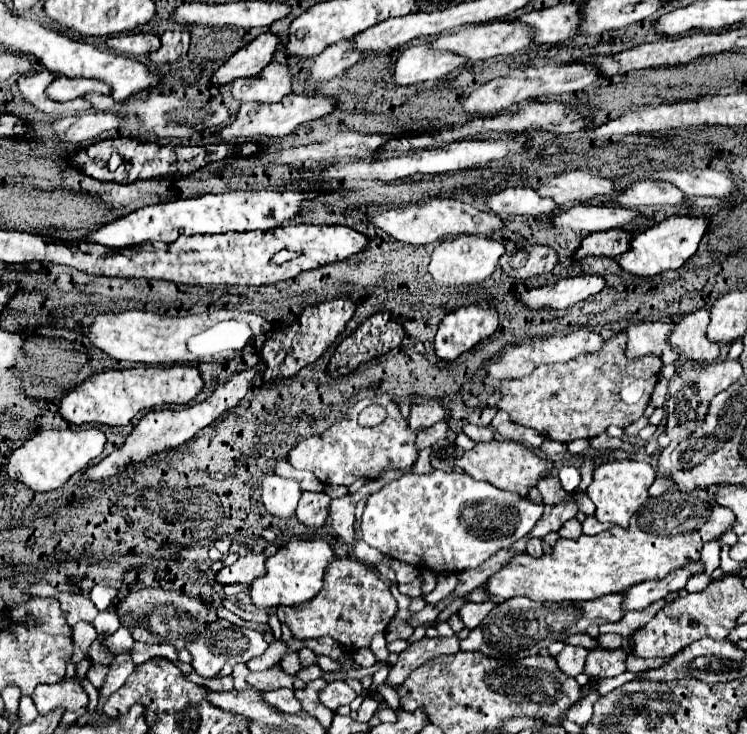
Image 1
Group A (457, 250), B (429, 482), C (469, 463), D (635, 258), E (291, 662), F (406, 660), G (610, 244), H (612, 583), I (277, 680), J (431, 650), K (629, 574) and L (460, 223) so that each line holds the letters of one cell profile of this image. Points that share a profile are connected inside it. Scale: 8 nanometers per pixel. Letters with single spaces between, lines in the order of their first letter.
A
B
C
D
E
F J
G
H K
I
L

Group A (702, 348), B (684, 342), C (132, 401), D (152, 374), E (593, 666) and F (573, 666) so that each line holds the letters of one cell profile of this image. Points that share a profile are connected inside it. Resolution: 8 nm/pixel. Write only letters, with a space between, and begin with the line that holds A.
A B
C D
E
F

